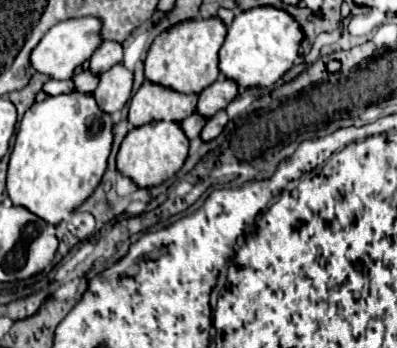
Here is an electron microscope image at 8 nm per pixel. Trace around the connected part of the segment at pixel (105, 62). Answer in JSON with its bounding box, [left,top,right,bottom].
[88,41,122,75]

